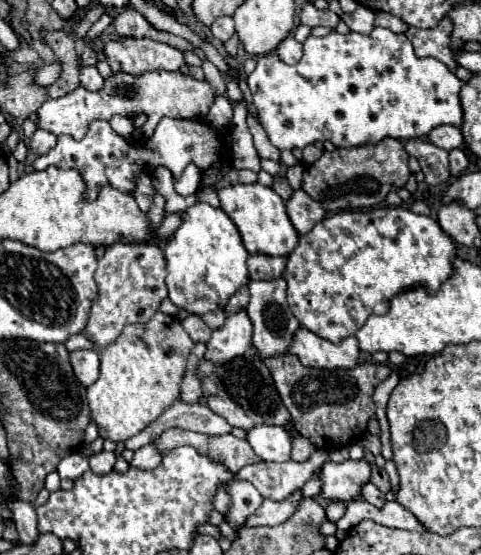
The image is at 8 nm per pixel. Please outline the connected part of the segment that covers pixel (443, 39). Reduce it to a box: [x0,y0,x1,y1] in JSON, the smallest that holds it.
[406,17,458,73]

